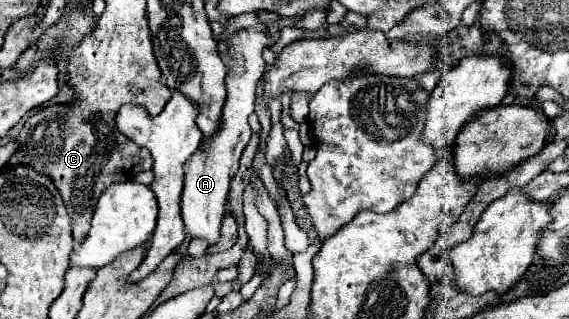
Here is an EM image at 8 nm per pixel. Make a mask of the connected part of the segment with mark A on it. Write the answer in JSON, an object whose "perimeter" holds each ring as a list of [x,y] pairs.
{"perimeter":[[[262,26],[240,30],[230,38],[230,46],[228,46],[230,72],[226,76],[228,98],[222,110],[222,132],[218,132],[218,140],[210,144],[210,152],[206,152],[206,148],[200,146],[200,150],[186,162],[186,168],[184,168],[184,192],[182,192],[184,218],[182,220],[190,238],[202,238],[208,242],[208,246],[214,246],[220,242],[220,226],[226,210],[230,180],[238,172],[240,154],[252,136],[248,116],[254,112],[256,84],[262,78],[262,72],[266,70],[266,62],[262,58],[262,50],[266,44],[268,44],[268,38]]]}

